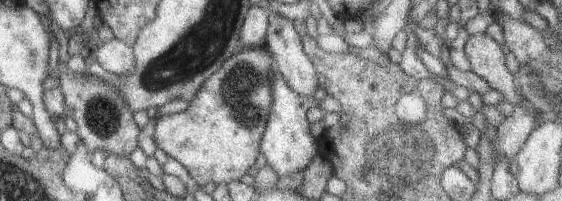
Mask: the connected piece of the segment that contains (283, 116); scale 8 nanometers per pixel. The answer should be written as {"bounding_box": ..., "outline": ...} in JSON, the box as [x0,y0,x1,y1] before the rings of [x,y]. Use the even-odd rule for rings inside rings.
{"bounding_box":[260,73,319,177],"outline":[[[271,73],[271,104],[267,120],[260,138],[260,152],[266,160],[266,165],[277,177],[291,175],[305,170],[312,157],[318,153],[316,138],[309,132],[306,112],[309,108],[317,107],[319,101],[309,96],[301,96],[293,92],[285,84],[279,74]]]}

